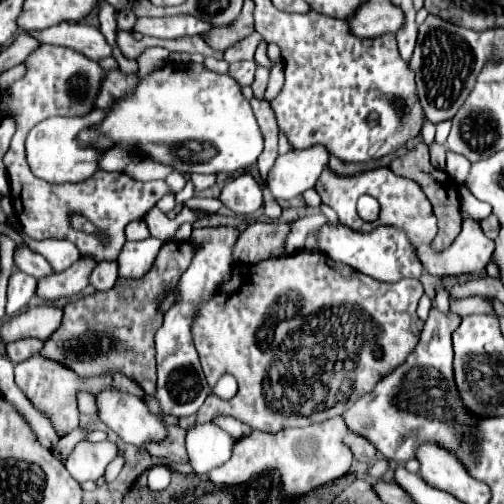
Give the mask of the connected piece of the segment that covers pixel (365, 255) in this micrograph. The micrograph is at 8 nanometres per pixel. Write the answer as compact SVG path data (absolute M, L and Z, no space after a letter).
M343 223L337 225L323 225L317 235L317 249L329 255L337 263L345 263L377 281L396 282L407 277L419 279L423 273L423 265L417 259L415 247L409 243L407 235L397 227L375 227L373 231L361 233L355 229L347 229Z

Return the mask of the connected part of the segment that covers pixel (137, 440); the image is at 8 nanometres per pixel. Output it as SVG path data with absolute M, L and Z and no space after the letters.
M107 389L97 395L97 405L99 405L99 419L111 427L121 441L135 445L135 447L145 447L147 443L161 443L167 439L167 425L161 415L153 413L141 399L133 395L125 395L117 389Z

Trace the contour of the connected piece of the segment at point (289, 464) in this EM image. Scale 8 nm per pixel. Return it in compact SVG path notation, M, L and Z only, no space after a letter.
M333 417L303 429L281 429L277 433L253 431L249 437L235 443L231 459L221 467L209 471L207 479L213 485L241 485L241 481L259 477L265 471L277 471L281 473L281 483L283 483L281 493L285 497L301 497L317 489L319 485L339 479L347 473L353 455L343 445L345 435L347 431L341 417Z

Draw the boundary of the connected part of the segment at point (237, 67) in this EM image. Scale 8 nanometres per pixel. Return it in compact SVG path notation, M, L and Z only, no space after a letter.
M255 61L231 63L229 75L231 75L237 83L241 83L241 85L251 85L251 83L253 83L253 75L255 75Z

